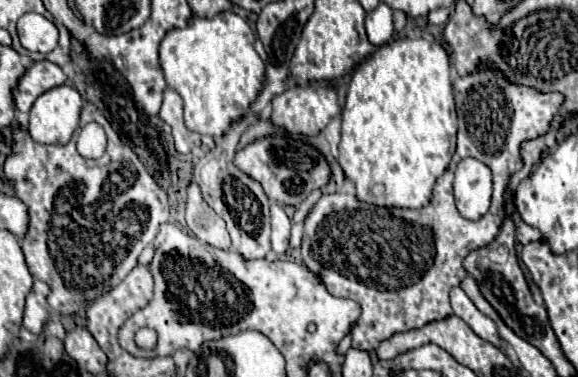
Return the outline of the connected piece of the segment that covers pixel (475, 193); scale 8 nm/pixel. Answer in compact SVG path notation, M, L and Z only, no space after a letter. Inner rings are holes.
M465 158L457 164L455 172L455 202L461 216L467 220L479 220L489 212L493 174L487 164L477 158Z

